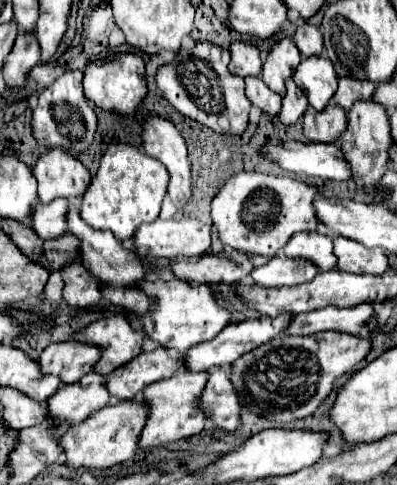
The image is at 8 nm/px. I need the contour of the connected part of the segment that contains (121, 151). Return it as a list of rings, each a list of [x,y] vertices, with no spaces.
[[[111,143],[101,157],[97,175],[91,179],[91,185],[83,195],[81,219],[93,229],[113,231],[119,241],[129,239],[141,223],[157,219],[163,195],[167,191],[167,183],[169,175],[159,159],[141,153],[133,145]]]

